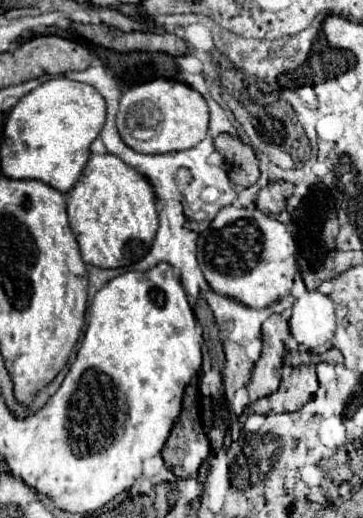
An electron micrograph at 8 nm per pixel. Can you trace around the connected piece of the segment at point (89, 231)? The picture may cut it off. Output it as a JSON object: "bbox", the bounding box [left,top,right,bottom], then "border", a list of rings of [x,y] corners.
{"bbox":[65,153,159,269],"border":[[[111,153],[91,155],[91,159],[87,161],[83,169],[81,179],[65,197],[67,198],[69,223],[81,247],[81,257],[85,263],[101,267],[101,269],[129,267],[141,261],[149,253],[155,233],[159,229],[159,219],[157,219],[157,209],[155,209],[155,191],[139,171],[123,163],[117,155],[111,155]]]}

